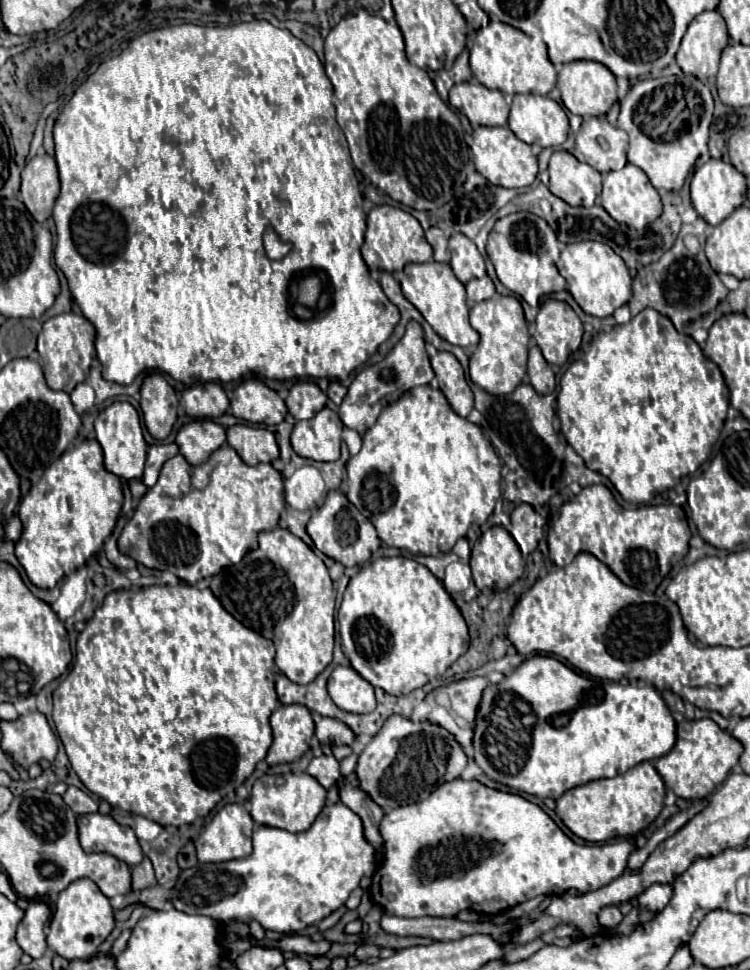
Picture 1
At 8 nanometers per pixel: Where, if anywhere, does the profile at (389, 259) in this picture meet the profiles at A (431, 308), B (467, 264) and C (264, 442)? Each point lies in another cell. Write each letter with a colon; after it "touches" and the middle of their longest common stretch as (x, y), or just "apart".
A: touches (418, 262)
B: apart
C: apart

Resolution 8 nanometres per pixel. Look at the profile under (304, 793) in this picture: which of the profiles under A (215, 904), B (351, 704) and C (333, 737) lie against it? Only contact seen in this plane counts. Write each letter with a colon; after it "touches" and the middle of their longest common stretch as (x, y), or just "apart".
A: touches (289, 830)
B: apart
C: apart

